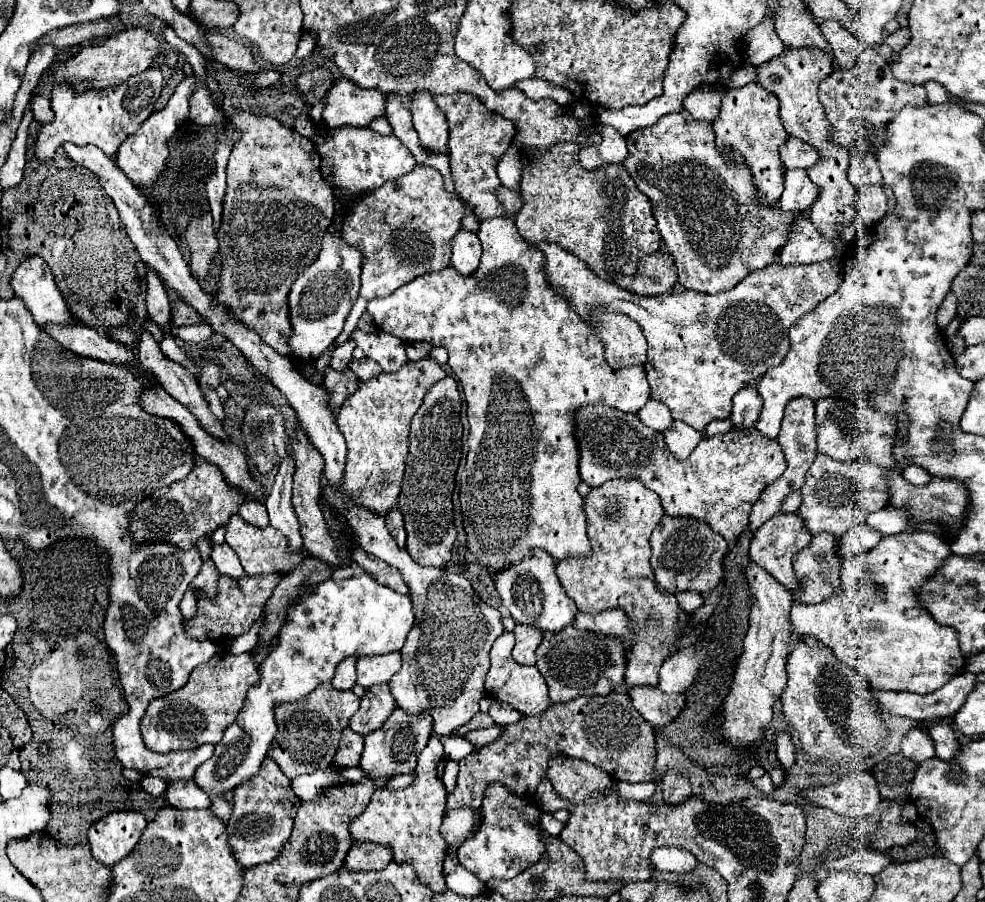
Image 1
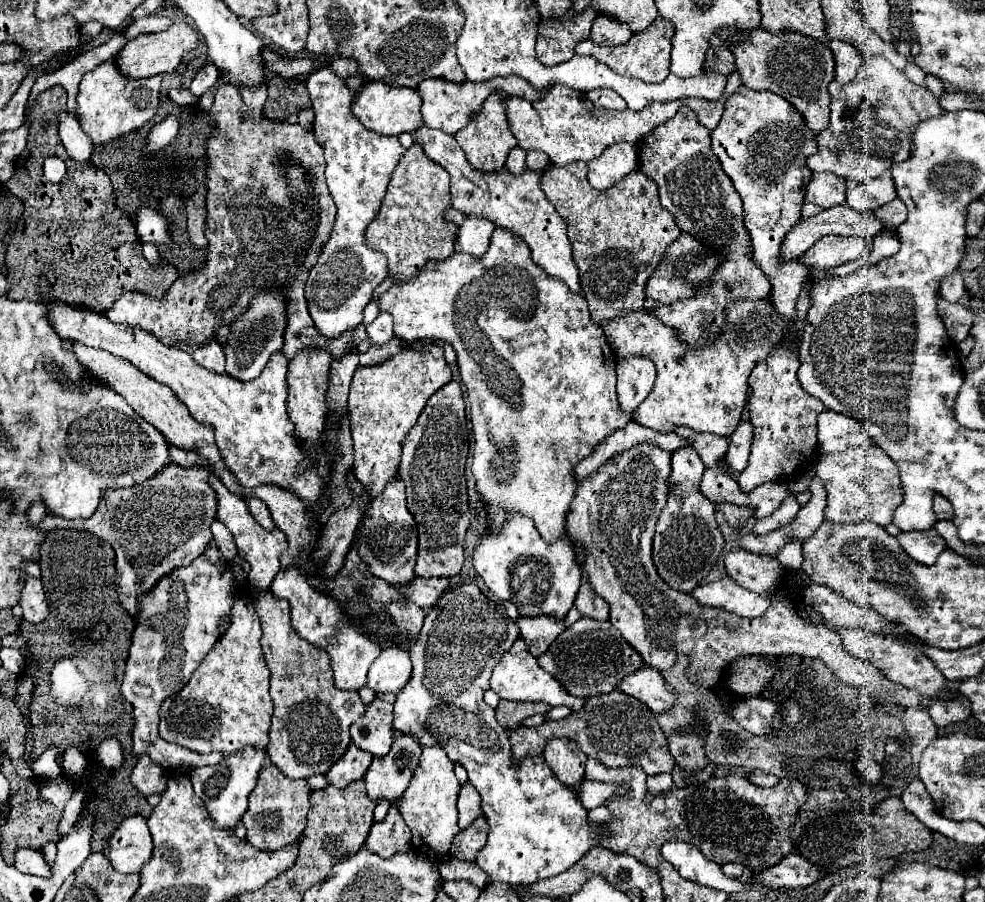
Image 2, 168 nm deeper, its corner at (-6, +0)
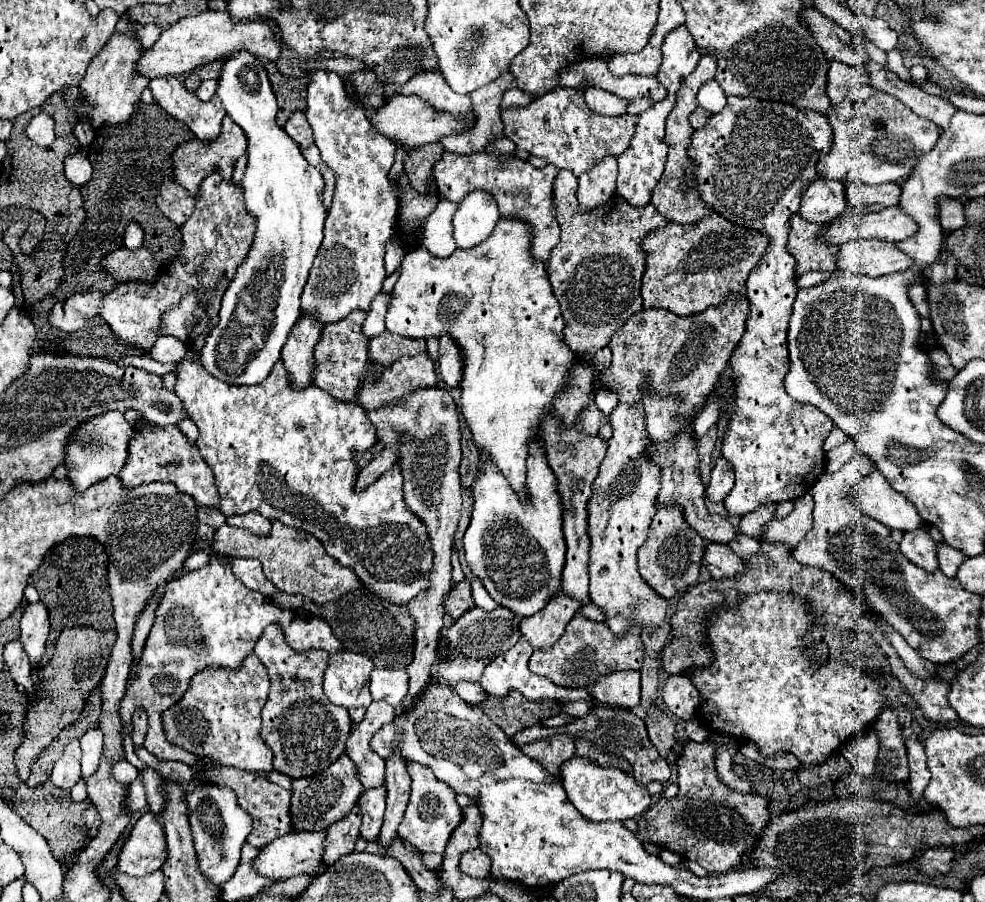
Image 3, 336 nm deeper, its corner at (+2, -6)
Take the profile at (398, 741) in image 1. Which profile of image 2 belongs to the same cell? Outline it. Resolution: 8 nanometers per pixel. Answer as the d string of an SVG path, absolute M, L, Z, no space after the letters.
M412 734L398 736L392 750L386 756L376 756L364 774L368 796L374 802L378 798L394 802L398 796L402 796L420 762L420 754L422 746Z

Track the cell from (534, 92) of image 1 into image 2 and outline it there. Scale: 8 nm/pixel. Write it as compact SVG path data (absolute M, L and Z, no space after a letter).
M520 76L494 78L494 80L486 80L486 82L460 82L460 84L444 80L444 78L428 78L428 80L422 80L418 90L416 90L420 94L420 98L422 98L422 120L424 120L424 126L438 128L438 130L454 136L460 128L466 126L466 122L470 120L472 112L476 112L478 106L496 90L504 90L510 96L520 96L520 98L530 100L530 102L538 102L550 92L550 88L544 88L544 90L532 88L532 84L522 80Z

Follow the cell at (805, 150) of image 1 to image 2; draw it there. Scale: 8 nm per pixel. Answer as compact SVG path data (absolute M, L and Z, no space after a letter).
M872 56L866 58L862 62L862 66L858 68L858 74L852 82L848 84L840 84L838 80L832 80L828 85L832 102L832 116L830 116L830 124L826 130L822 130L816 138L818 144L818 152L806 158L806 166L812 172L832 172L840 178L846 180L870 180L870 178L878 178L884 170L888 170L894 162L902 162L906 160L906 156L910 154L910 132L912 126L920 120L932 118L932 116L940 116L942 108L938 104L938 98L924 86L918 86L914 82L910 82L900 70L896 70L886 58L882 56Z

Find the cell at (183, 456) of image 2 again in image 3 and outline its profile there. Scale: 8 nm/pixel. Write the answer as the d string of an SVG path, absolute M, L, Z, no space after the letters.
M138 424L128 444L126 466L120 470L122 488L132 490L140 484L150 482L172 482L180 492L190 494L200 506L216 506L218 494L212 478L212 470L206 460L200 456L200 450L188 442L178 426L156 426L156 424Z

